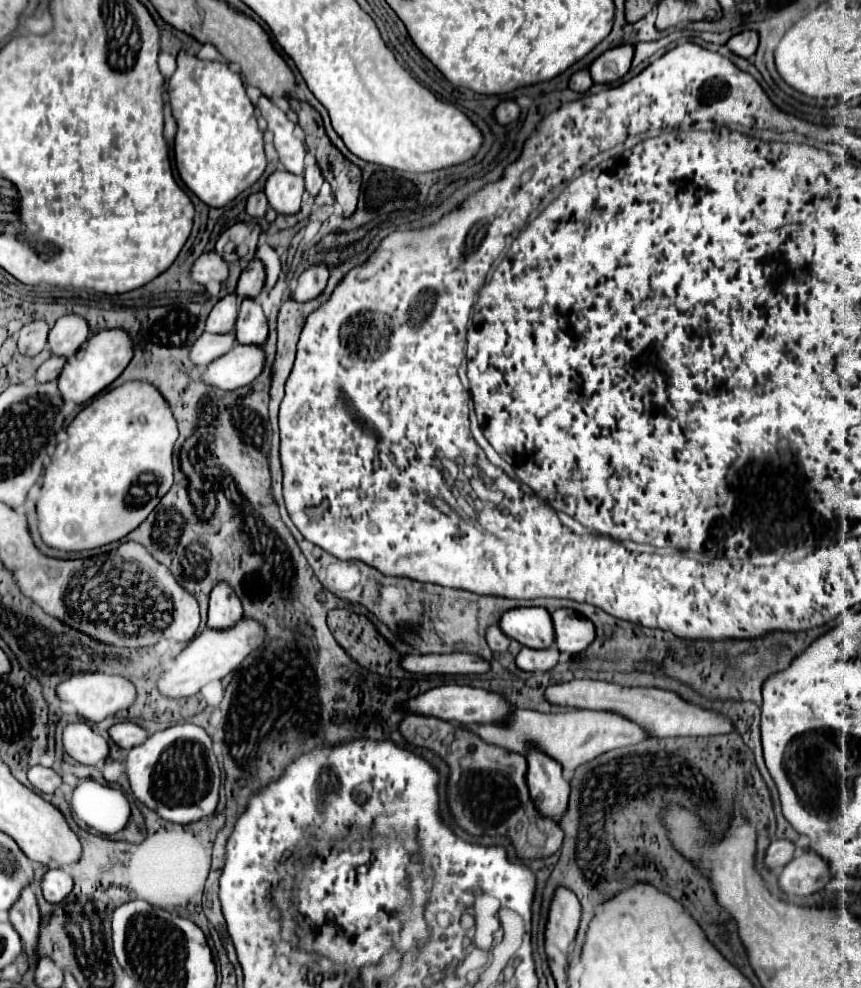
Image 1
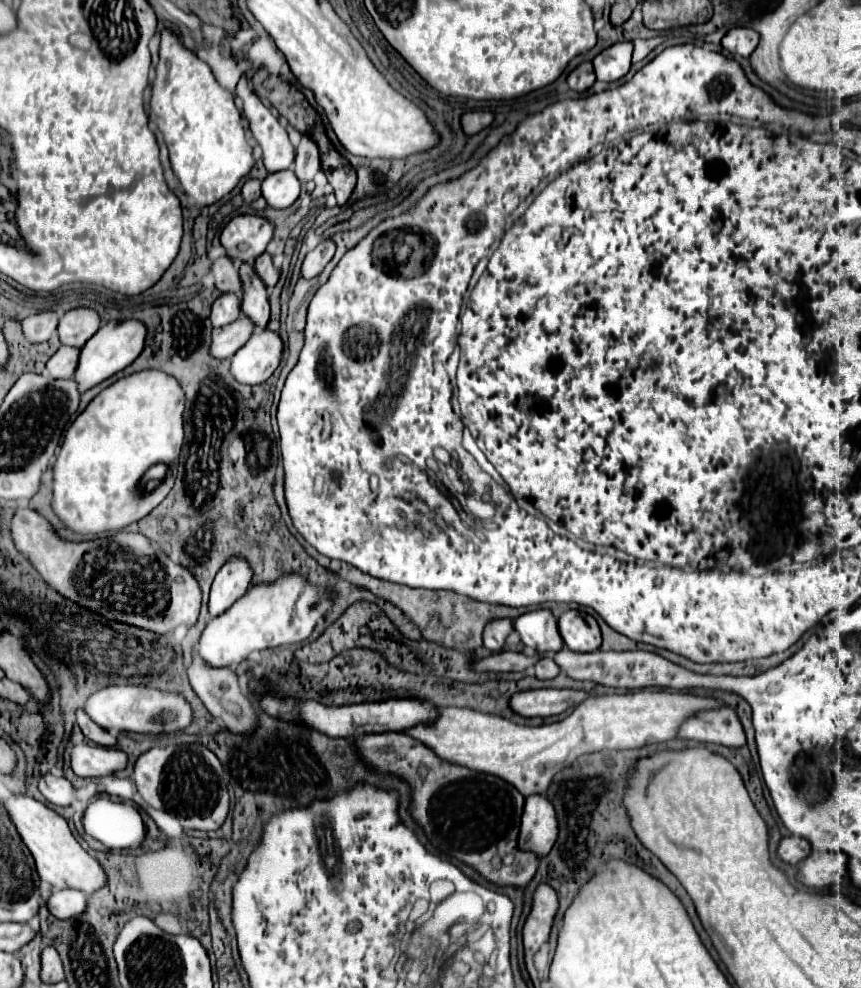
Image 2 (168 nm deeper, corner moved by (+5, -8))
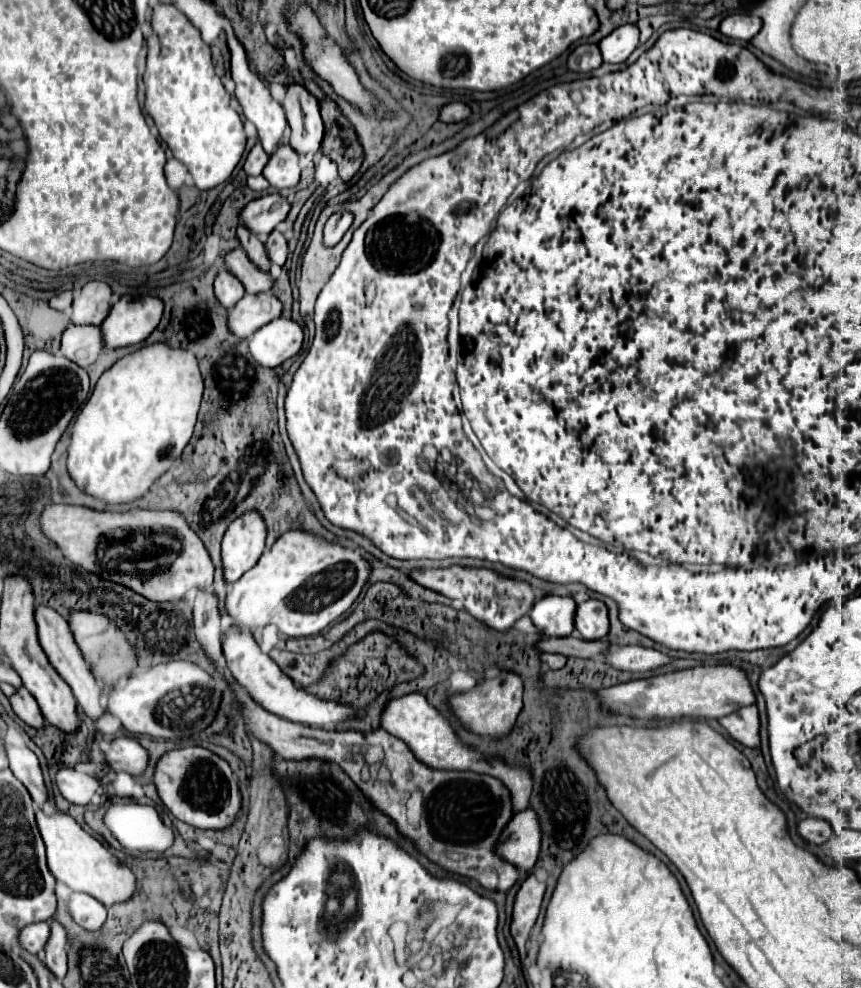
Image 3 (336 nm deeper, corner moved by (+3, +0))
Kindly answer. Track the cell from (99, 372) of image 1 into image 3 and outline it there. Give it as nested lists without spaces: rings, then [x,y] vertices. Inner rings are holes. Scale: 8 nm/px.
[[[123,296],[109,312],[109,316],[103,320],[101,324],[101,338],[103,338],[103,350],[115,350],[115,348],[125,348],[125,346],[133,346],[133,344],[139,344],[143,342],[159,324],[161,320],[161,314],[163,314],[163,302],[159,298],[151,298],[151,296],[145,296],[145,298],[129,298],[129,296]]]

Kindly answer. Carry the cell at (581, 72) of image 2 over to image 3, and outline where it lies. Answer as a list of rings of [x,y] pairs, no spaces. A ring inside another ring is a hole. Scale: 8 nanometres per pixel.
[[[595,44],[577,46],[571,52],[567,64],[569,64],[569,70],[573,70],[573,72],[591,72],[591,70],[599,68],[603,64],[601,54],[599,54],[599,46],[595,46]]]

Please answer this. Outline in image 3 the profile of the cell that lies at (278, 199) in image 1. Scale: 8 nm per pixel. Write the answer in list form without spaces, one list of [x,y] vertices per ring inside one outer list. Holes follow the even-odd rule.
[[[289,144],[279,146],[279,150],[269,158],[263,176],[275,188],[295,188],[299,182],[299,162],[297,154]]]

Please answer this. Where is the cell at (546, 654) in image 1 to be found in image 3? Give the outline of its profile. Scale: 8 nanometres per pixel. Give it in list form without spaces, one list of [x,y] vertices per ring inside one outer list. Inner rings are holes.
[[[541,654],[539,656],[541,658],[541,664],[545,664],[547,668],[551,668],[551,670],[559,670],[559,668],[563,668],[565,666],[565,662],[567,662],[567,658],[565,656],[557,656],[557,654]]]

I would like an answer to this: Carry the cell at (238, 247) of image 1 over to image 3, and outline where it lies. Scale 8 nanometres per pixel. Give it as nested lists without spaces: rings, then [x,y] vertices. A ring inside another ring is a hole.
[[[279,194],[261,196],[251,200],[239,214],[239,222],[251,230],[259,240],[265,240],[279,222],[289,214],[289,202]]]

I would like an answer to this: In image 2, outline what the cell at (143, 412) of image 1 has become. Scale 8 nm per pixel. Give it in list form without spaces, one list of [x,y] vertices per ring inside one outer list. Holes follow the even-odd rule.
[[[139,370],[101,390],[69,426],[55,462],[53,510],[75,532],[101,534],[145,518],[173,488],[183,446],[183,390],[175,376],[161,370]],[[167,464],[167,474],[147,474],[151,466]]]

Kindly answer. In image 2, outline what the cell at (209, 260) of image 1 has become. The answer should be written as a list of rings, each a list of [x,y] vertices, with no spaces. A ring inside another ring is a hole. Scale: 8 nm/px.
[[[223,256],[223,258],[217,258],[213,262],[213,276],[215,276],[215,286],[221,290],[221,292],[241,292],[243,286],[241,286],[241,278],[239,278],[239,272],[237,268],[233,266],[233,260]]]

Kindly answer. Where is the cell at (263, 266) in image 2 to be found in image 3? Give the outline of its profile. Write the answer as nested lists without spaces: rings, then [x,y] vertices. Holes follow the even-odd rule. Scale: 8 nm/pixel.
[[[273,230],[265,242],[265,248],[267,248],[267,256],[273,264],[277,266],[283,266],[285,260],[287,260],[287,242],[283,238],[281,232]]]

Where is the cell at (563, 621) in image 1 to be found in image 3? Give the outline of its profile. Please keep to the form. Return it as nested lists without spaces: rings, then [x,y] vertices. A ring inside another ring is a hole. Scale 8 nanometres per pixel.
[[[587,600],[577,604],[575,610],[575,628],[583,640],[601,640],[609,632],[607,606],[601,600]]]

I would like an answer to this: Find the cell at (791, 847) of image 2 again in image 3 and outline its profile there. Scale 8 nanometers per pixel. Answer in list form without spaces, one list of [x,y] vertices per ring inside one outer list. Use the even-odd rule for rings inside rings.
[[[805,818],[797,824],[797,834],[809,844],[825,844],[833,836],[833,828],[825,820]]]

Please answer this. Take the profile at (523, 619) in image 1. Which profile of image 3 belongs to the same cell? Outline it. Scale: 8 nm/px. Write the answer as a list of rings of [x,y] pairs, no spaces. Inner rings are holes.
[[[545,596],[531,608],[529,618],[543,636],[569,636],[573,632],[573,606],[571,596]]]

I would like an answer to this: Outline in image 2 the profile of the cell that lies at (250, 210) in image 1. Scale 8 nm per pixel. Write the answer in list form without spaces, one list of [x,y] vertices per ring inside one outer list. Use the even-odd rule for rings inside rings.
[[[249,178],[249,180],[243,184],[241,194],[243,194],[243,198],[245,198],[247,204],[251,204],[253,200],[257,200],[257,198],[261,196],[261,180],[257,180],[257,178]]]

